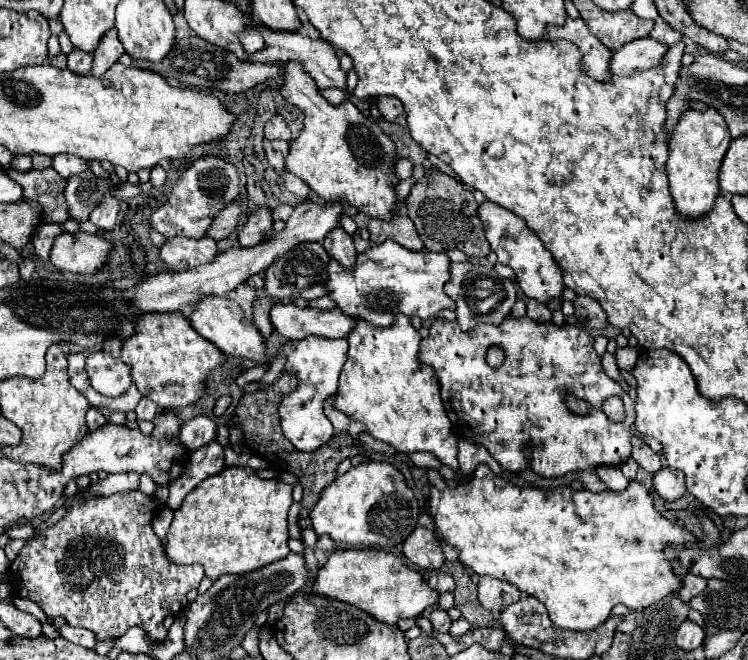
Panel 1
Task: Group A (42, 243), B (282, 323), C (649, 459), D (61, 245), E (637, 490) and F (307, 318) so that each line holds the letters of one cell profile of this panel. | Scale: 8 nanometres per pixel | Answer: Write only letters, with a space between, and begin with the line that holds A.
A
B F
C
D
E

